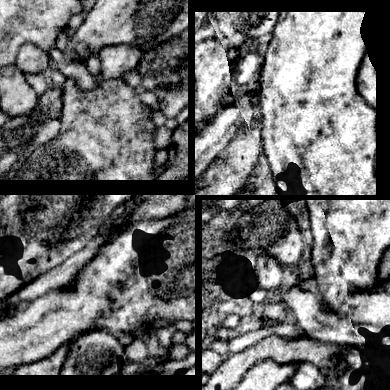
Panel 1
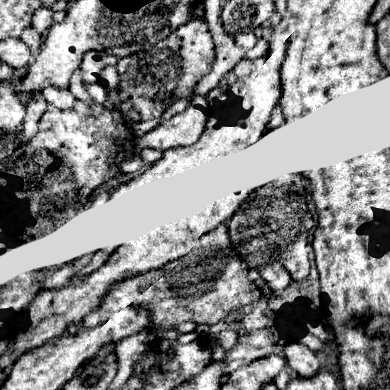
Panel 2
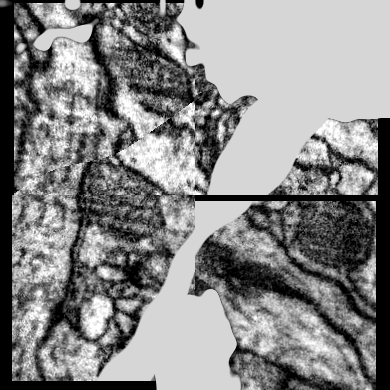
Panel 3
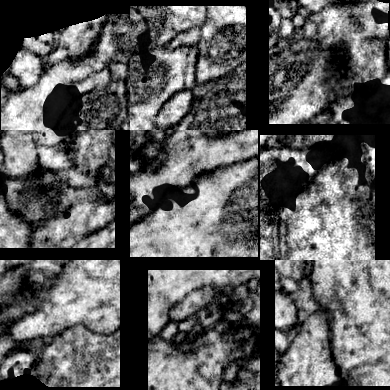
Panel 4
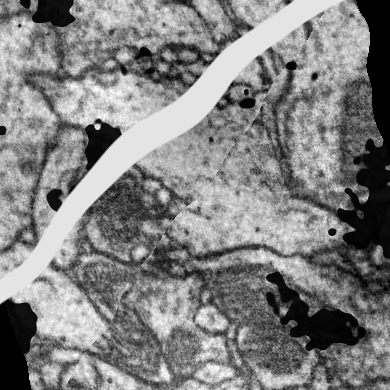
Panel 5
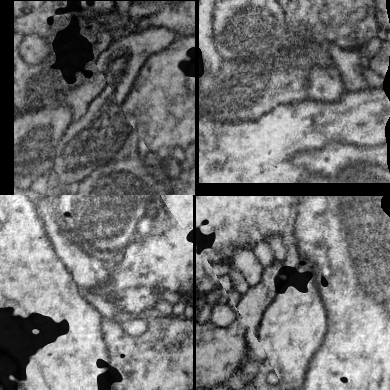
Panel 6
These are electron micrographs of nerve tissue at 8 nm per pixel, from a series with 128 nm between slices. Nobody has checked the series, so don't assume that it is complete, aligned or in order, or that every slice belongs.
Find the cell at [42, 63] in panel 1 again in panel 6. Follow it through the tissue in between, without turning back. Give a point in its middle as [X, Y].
[35, 50]

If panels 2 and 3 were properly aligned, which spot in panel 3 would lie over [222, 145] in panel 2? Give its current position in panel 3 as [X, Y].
[159, 167]

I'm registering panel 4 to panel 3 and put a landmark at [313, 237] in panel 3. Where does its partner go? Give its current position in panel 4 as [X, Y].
[50, 201]

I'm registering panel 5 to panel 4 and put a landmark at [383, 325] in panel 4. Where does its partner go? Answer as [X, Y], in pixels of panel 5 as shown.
[328, 47]

